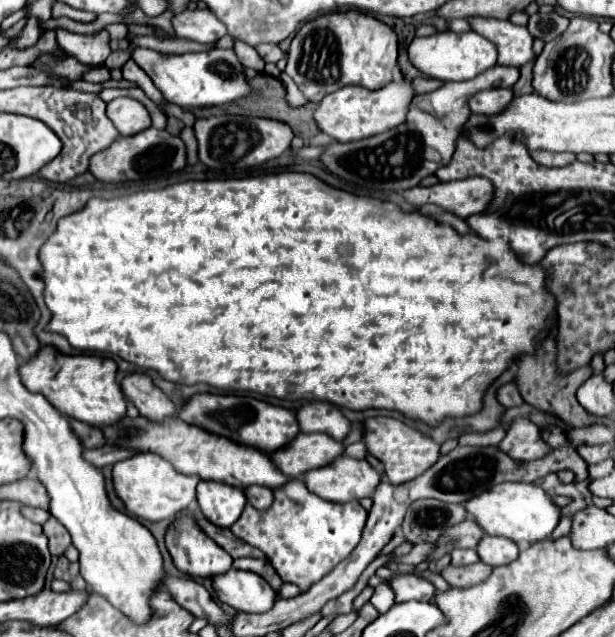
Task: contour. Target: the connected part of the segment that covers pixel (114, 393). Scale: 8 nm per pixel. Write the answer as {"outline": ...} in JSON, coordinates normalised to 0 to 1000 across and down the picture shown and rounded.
{"outline":[[[68,543],[59,565],[33,575],[33,593],[49,615],[68,619],[98,650],[143,666],[189,666],[205,650],[205,625],[189,600],[189,568],[163,559],[107,559],[88,543]]]}

